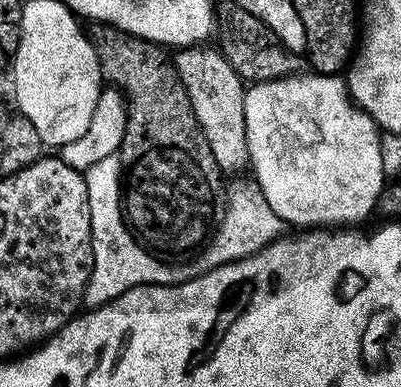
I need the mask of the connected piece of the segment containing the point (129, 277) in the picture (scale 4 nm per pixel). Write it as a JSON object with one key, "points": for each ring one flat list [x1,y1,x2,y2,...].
{"points":[[118,155,101,158,101,162,96,162,87,168,85,175,93,242,91,273,83,291,83,304,88,309,100,308,102,304,107,304,113,298,125,294,125,290,133,286,183,284,186,280,192,280,193,277,205,274,217,266,252,256,266,244,272,244,274,240,278,240,285,232,283,219,273,214,273,206,265,202,265,194,254,179,249,178,245,184,235,184,232,188,230,185,226,189,223,215,219,218,219,225,202,245,198,253,200,256,195,261,187,260,184,264,166,264,165,261,158,260,163,258,152,254,136,239,125,219,125,212,121,207,121,169]]}

